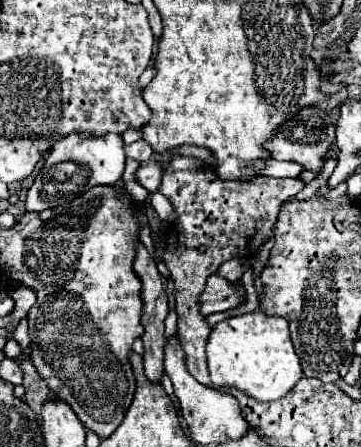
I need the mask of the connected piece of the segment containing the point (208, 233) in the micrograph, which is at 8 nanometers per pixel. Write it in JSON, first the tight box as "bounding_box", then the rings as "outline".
{"bounding_box":[159,157,305,387],"outline":[[[175,157],[165,167],[159,193],[171,201],[177,213],[177,223],[169,234],[169,247],[165,249],[163,261],[175,283],[175,311],[179,315],[177,337],[187,353],[187,369],[199,383],[213,387],[205,359],[205,345],[211,327],[199,311],[199,295],[203,293],[207,279],[217,273],[225,261],[255,255],[257,249],[273,237],[281,203],[295,197],[303,187],[305,183],[301,179],[219,179],[211,167],[203,165],[203,161],[195,157]]]}

